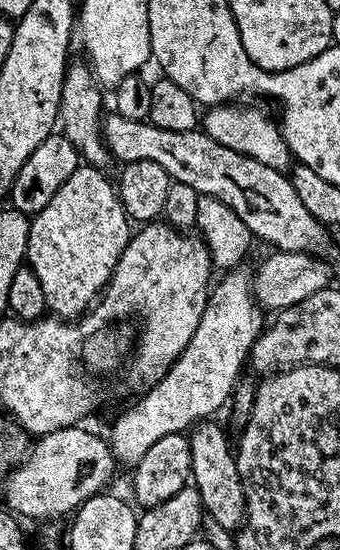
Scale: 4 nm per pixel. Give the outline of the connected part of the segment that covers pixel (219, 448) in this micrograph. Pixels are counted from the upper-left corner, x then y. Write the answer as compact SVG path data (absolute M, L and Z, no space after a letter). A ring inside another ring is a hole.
M201 422L191 429L188 441L190 442L190 466L192 467L191 483L201 496L203 515L214 518L218 526L226 531L235 533L244 523L244 487L242 478L238 474L236 453L233 445L228 445L228 436L219 428L216 422Z

